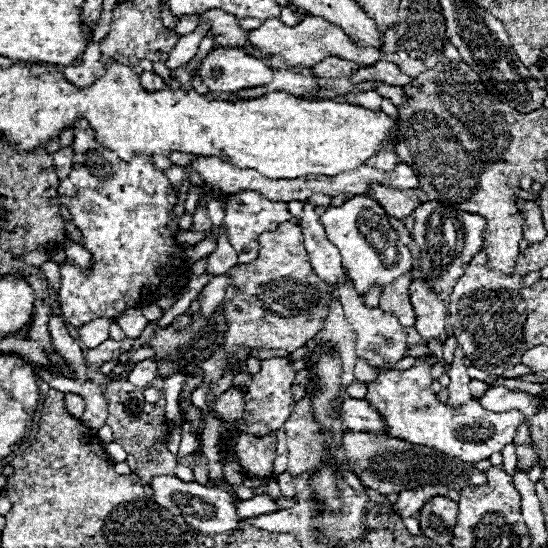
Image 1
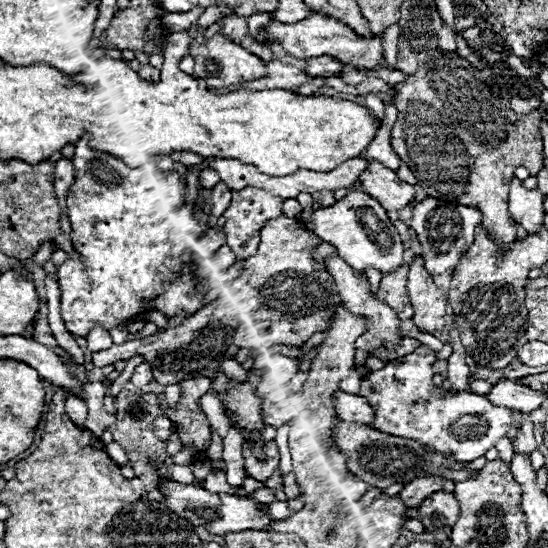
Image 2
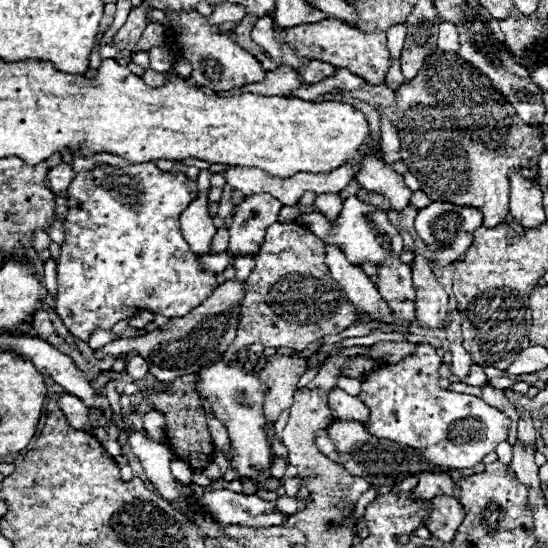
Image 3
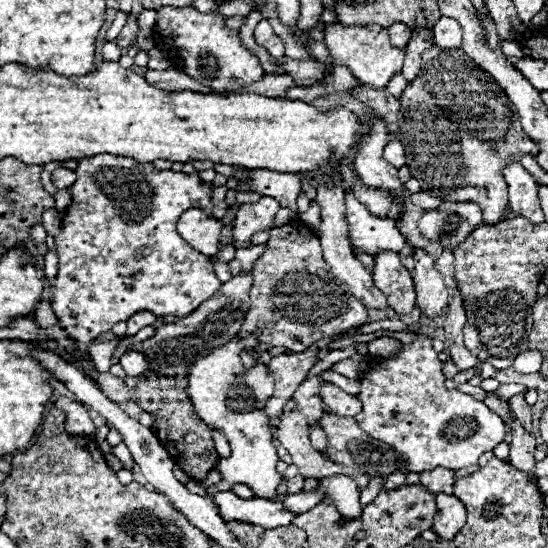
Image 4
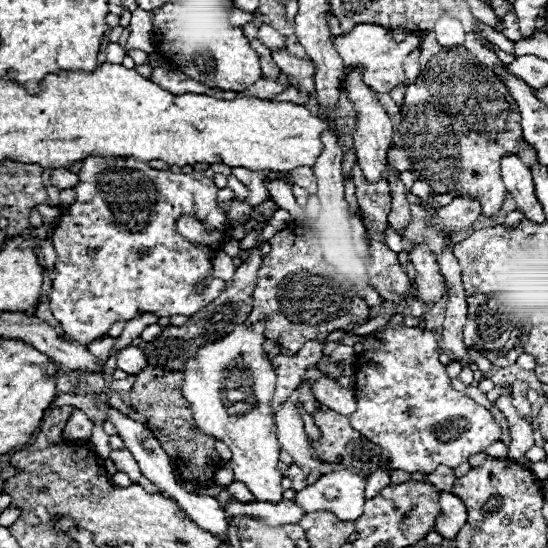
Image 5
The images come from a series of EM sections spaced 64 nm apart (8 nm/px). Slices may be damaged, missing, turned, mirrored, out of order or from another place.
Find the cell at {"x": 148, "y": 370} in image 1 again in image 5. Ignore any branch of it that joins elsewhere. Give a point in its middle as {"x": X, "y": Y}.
{"x": 131, "y": 361}

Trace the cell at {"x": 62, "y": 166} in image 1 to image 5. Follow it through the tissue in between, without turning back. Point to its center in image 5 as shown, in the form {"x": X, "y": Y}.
{"x": 62, "y": 179}

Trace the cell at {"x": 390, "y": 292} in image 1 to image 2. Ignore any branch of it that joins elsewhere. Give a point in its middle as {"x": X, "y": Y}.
{"x": 393, "y": 290}

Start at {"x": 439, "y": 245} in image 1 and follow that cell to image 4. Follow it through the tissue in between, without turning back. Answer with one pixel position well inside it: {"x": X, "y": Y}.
{"x": 451, "y": 223}

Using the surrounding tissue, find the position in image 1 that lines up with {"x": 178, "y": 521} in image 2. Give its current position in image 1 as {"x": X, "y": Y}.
{"x": 176, "y": 517}

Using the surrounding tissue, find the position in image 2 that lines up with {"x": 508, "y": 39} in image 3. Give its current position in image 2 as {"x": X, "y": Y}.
{"x": 506, "y": 35}

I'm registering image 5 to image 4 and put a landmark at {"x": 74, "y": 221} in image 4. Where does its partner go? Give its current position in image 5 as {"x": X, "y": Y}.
{"x": 74, "y": 221}

